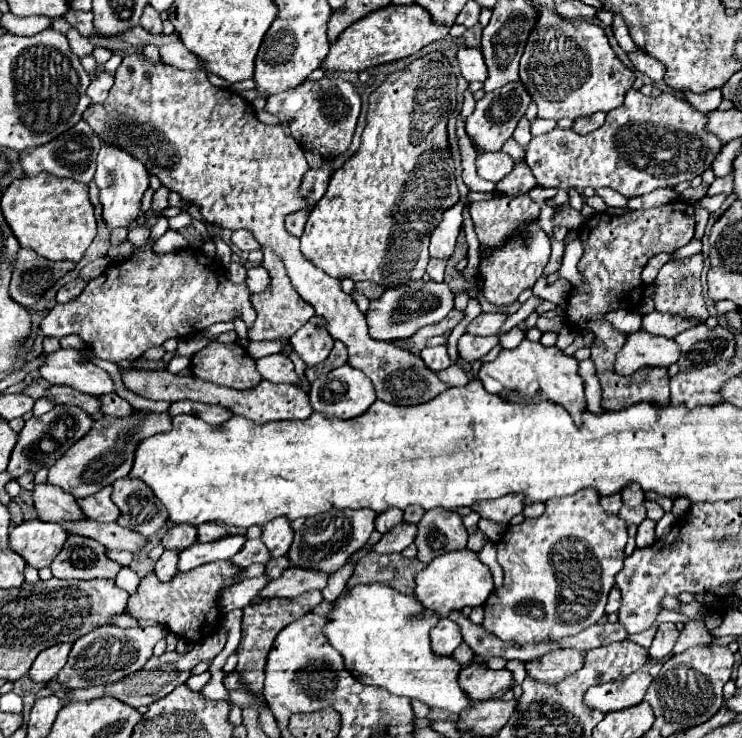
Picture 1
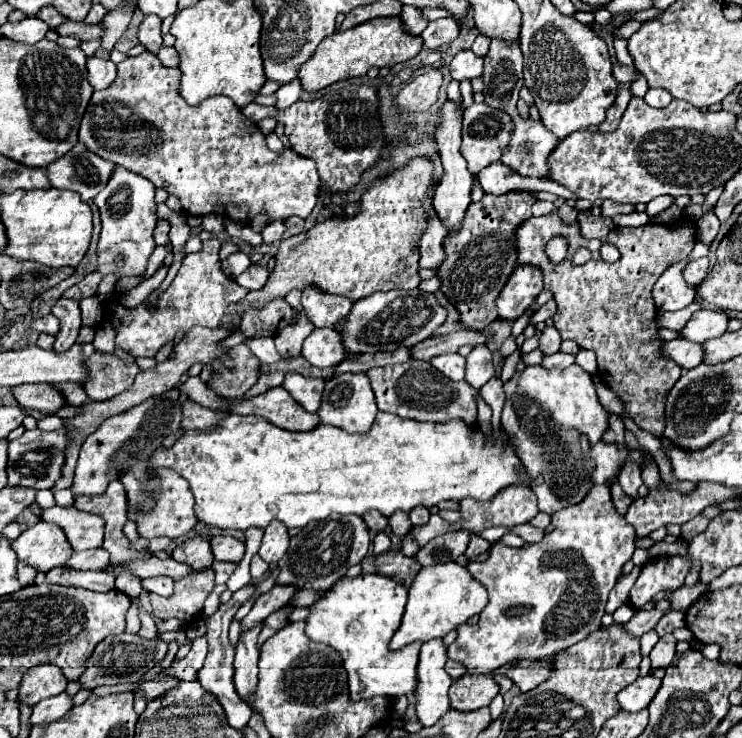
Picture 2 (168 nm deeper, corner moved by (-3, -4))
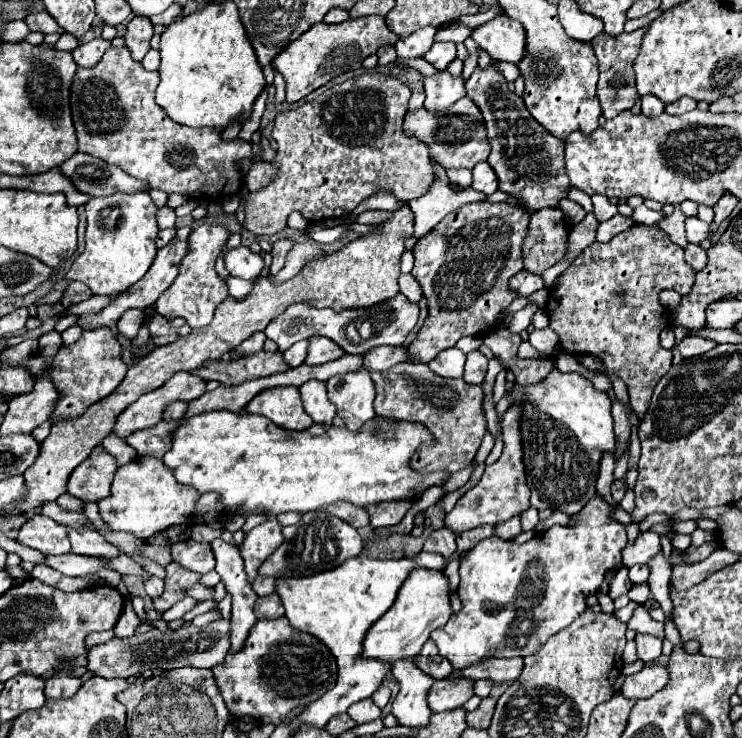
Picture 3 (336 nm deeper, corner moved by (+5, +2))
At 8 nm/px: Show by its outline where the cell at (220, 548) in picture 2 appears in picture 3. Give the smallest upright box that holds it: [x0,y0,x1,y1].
[212,539,258,653]

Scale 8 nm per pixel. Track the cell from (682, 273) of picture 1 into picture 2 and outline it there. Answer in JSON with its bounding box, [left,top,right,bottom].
[682,257,708,285]

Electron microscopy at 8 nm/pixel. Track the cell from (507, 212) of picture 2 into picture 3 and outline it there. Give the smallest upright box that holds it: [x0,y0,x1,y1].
[406,201,530,363]

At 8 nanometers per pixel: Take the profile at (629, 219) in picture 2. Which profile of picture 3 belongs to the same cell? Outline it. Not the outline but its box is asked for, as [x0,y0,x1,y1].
[592,195,618,221]

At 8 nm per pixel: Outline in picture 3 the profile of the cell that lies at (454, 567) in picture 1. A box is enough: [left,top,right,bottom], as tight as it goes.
[362,569,450,663]

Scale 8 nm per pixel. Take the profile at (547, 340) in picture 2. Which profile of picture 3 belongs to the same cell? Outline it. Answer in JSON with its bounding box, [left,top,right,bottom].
[530,327,558,355]

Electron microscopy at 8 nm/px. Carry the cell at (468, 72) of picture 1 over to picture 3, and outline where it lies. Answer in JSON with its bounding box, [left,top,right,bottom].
[422,43,456,71]

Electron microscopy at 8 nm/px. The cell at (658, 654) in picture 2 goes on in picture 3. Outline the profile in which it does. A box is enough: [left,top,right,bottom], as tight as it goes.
[636,635,662,663]

